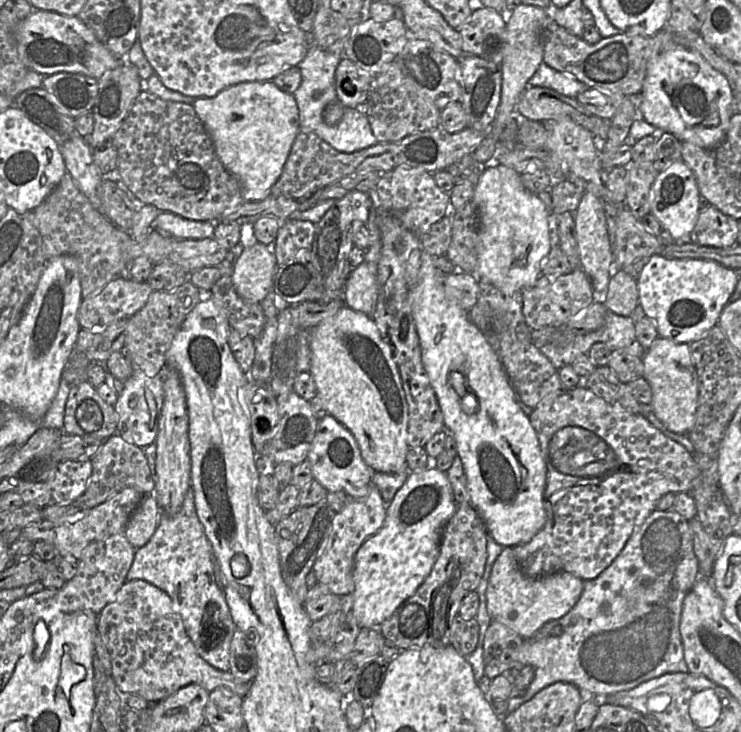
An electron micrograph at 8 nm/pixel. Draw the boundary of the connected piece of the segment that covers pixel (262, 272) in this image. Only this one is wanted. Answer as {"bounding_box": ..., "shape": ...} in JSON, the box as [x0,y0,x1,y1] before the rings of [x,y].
{"bounding_box":[232,242,278,303],"shape":[[[256,242],[245,247],[233,263],[232,282],[238,295],[251,303],[261,303],[268,292],[273,289],[274,275],[278,267],[273,254],[274,243],[264,245]]]}

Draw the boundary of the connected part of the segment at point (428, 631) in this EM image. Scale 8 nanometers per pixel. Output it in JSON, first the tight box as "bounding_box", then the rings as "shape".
{"bounding_box":[381,503,487,650],"shape":[[[471,503],[457,504],[454,514],[443,528],[439,555],[431,572],[417,591],[381,624],[381,634],[402,650],[421,648],[425,645],[437,648],[450,645],[452,624],[458,614],[460,603],[468,593],[477,589],[484,574],[487,559],[487,536],[487,529]]]}

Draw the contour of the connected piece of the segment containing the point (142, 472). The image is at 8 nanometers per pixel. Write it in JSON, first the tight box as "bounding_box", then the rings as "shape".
{"bounding_box":[43,434,155,524],"shape":[[[119,434],[104,441],[100,449],[90,458],[92,475],[89,478],[85,492],[68,505],[50,503],[43,508],[43,519],[56,524],[75,521],[88,510],[102,504],[110,497],[125,488],[132,487],[144,495],[152,494],[155,490],[155,481],[151,474],[144,449],[127,442]]]}

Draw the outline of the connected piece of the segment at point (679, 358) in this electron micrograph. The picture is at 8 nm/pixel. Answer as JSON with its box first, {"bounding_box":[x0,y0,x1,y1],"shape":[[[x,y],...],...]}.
{"bounding_box":[642,336,698,435],"shape":[[[658,336],[642,358],[643,376],[652,390],[651,411],[672,432],[688,435],[698,407],[698,378],[691,357],[690,345]]]}

